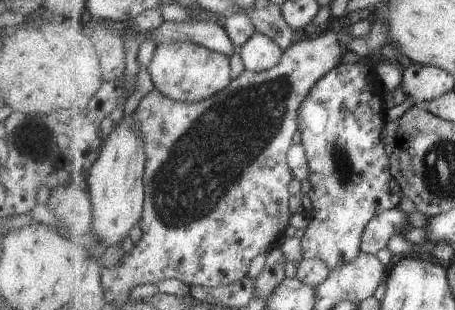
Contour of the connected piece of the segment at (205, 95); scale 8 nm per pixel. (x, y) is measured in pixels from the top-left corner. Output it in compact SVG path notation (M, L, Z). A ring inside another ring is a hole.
M176 40L159 44L147 69L154 89L181 102L204 101L232 83L230 57L191 41Z

